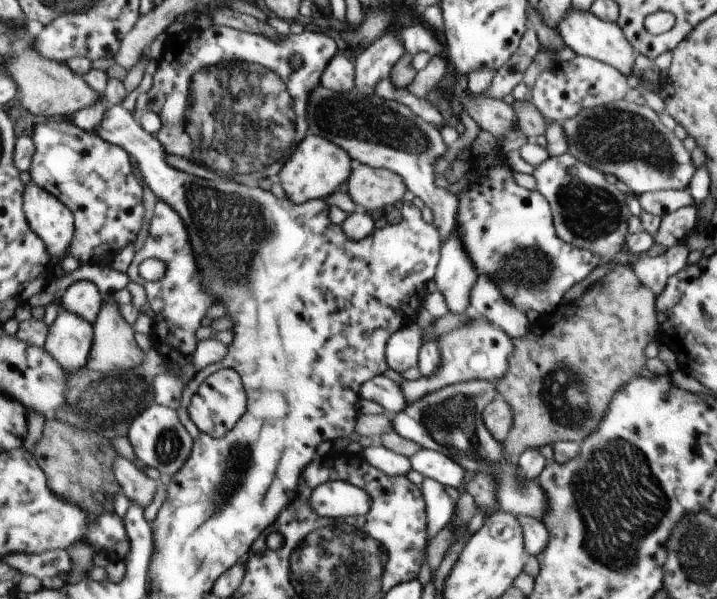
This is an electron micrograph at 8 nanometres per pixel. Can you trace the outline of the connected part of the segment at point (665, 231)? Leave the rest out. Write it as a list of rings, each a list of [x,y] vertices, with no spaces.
[[[695,206],[679,207],[677,210],[660,218],[655,234],[655,242],[666,250],[677,242],[695,226]]]

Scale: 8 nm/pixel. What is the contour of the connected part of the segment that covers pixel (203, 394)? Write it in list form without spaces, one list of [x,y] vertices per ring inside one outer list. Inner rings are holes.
[[[221,367],[207,376],[198,386],[198,392],[191,398],[189,417],[191,422],[207,436],[221,438],[234,427],[246,412],[246,393],[242,379],[232,368]]]

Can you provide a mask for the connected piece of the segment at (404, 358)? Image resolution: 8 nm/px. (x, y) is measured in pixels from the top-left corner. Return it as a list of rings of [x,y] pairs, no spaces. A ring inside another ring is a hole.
[[[407,324],[399,328],[386,340],[387,366],[400,374],[415,366],[418,357],[418,348],[424,340],[424,332],[420,326]]]

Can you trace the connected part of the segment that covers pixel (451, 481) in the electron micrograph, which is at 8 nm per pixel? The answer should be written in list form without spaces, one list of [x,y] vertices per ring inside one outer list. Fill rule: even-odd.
[[[422,449],[408,459],[411,469],[423,477],[436,480],[444,487],[457,488],[463,482],[463,473],[466,470],[440,452]]]

